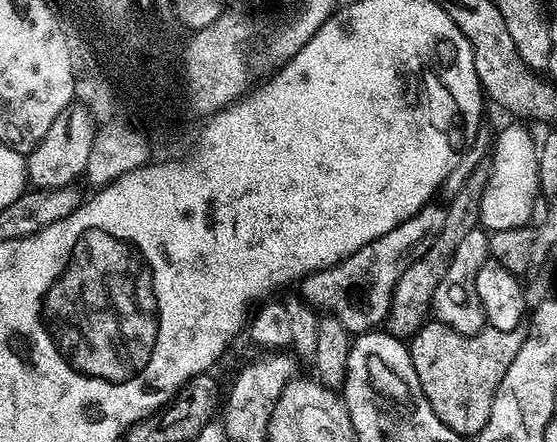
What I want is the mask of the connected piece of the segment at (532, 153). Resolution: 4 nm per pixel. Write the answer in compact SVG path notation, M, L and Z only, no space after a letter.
M513 121L510 127L502 129L491 143L488 183L484 187L480 206L482 226L490 232L526 226L535 205L535 197L540 194L538 183L538 148L528 126Z

